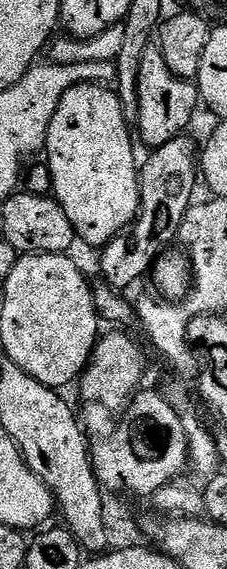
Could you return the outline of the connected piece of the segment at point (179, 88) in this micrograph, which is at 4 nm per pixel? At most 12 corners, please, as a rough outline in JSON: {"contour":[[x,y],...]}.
{"contour":[[160,46],[139,67],[135,131],[149,149],[186,134],[196,82],[175,77]]}

